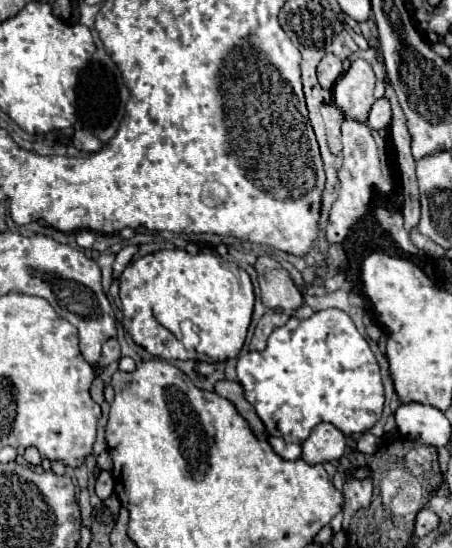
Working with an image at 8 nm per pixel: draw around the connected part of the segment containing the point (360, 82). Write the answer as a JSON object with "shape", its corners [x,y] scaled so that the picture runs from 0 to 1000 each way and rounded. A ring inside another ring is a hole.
{"shape":[[[803,106],[781,109],[777,124],[737,157],[741,193],[754,197],[754,204],[768,208],[772,215],[808,223],[812,204],[830,186],[825,153],[830,131],[816,120],[816,113],[808,113]]]}

